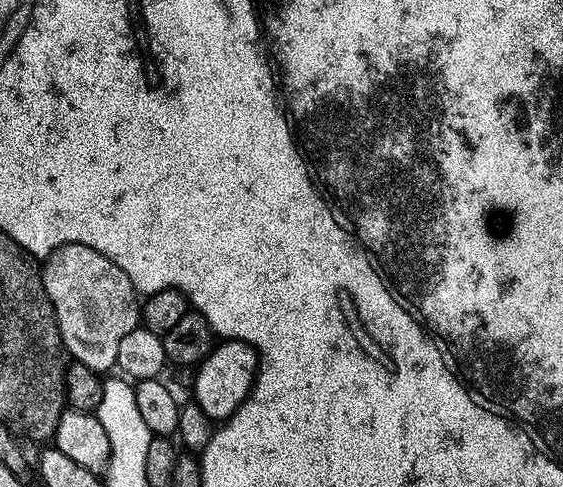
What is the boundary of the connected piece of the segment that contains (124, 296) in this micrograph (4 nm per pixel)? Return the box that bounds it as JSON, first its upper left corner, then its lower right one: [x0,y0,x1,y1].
[41,242,140,373]

